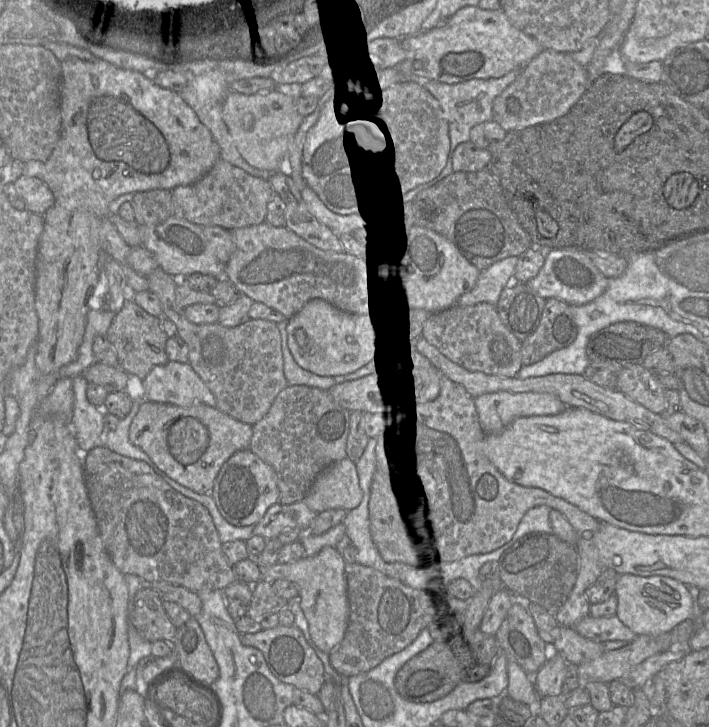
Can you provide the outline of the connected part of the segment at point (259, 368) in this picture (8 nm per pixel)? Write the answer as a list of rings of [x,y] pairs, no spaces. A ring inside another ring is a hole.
[[[158,267],[147,276],[149,291],[157,295],[160,300],[163,318],[172,321],[178,330],[178,336],[189,348],[188,363],[209,388],[216,400],[216,408],[221,412],[239,420],[254,425],[269,411],[276,396],[288,386],[283,369],[283,354],[281,334],[276,323],[263,319],[249,319],[236,327],[225,327],[218,322],[212,324],[195,324],[189,321],[184,309],[176,303],[177,279]]]

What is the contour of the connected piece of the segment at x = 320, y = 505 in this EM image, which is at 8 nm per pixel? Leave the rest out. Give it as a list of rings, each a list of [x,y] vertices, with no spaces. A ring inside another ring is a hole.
[[[346,457],[315,478],[303,501],[319,514],[331,509],[350,511],[360,504],[362,498],[356,462]]]

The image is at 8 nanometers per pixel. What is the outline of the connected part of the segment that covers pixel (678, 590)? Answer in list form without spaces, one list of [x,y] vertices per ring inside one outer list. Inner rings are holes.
[[[619,575],[614,593],[617,596],[615,615],[636,635],[659,636],[692,617],[693,601],[687,588],[666,576]]]

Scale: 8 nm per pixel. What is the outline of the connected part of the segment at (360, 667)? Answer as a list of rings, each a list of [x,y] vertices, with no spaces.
[[[345,563],[349,601],[348,627],[341,643],[329,654],[331,666],[342,676],[367,672],[415,640],[425,626],[444,620],[446,612],[430,594],[414,589],[371,567]]]

